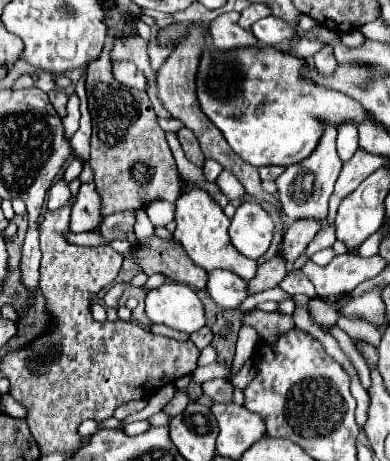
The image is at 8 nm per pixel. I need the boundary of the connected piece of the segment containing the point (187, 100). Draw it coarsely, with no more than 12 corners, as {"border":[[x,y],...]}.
{"border":[[198,28],[156,70],[156,92],[174,118],[196,134],[206,158],[264,192],[258,168],[232,152],[196,100],[196,62],[204,48]]}

